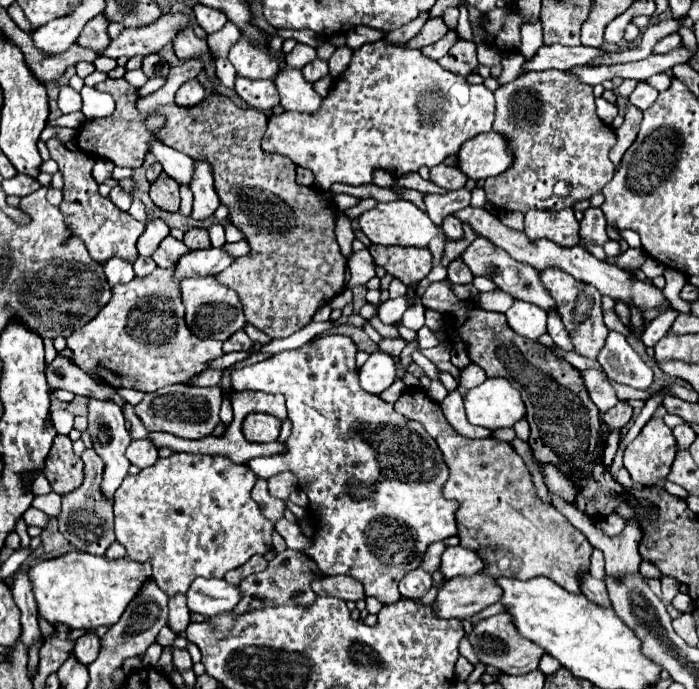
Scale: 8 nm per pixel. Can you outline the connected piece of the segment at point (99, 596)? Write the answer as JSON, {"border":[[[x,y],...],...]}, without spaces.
{"border":[[[68,552],[32,566],[30,580],[42,618],[50,624],[62,622],[70,628],[96,630],[98,626],[112,626],[118,622],[126,606],[142,590],[144,582],[152,580],[152,568],[150,562],[136,562],[130,558],[108,560],[106,556]]]}

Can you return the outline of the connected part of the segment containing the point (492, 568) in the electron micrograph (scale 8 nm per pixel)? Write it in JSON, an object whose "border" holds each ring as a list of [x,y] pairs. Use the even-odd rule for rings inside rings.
{"border":[[[410,388],[406,394],[402,394],[398,398],[398,402],[394,404],[394,408],[402,416],[420,422],[428,430],[428,434],[438,442],[438,446],[444,454],[444,460],[450,466],[450,478],[448,478],[448,484],[444,486],[444,496],[460,502],[460,508],[456,512],[460,544],[464,548],[472,548],[474,552],[478,552],[478,556],[484,560],[482,572],[486,576],[492,576],[492,578],[512,576],[518,580],[530,580],[534,576],[548,576],[556,584],[564,586],[564,590],[580,592],[578,576],[580,576],[580,572],[588,570],[588,556],[592,554],[594,548],[588,544],[584,534],[580,530],[576,530],[554,506],[542,504],[538,500],[536,488],[530,480],[530,472],[524,466],[524,460],[520,456],[516,462],[516,450],[512,448],[512,444],[496,440],[492,436],[482,438],[482,440],[468,440],[468,438],[460,436],[458,432],[452,430],[452,426],[448,424],[448,420],[444,418],[444,414],[440,410],[440,406],[436,402],[432,402],[428,398],[428,394],[420,388]],[[502,558],[510,560],[506,570],[498,570],[498,566],[496,566],[496,562]]]}

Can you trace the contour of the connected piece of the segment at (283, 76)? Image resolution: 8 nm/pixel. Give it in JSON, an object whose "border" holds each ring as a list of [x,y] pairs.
{"border":[[[288,64],[280,68],[278,74],[274,76],[274,86],[278,90],[280,106],[284,106],[284,110],[316,112],[316,108],[320,108],[322,98],[314,92],[312,84],[304,80],[300,70]]]}

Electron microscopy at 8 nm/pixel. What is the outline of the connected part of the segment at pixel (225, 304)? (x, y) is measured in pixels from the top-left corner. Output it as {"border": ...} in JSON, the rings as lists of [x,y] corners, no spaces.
{"border":[[[202,276],[202,278],[186,278],[182,280],[182,300],[186,306],[186,324],[192,330],[192,334],[200,336],[202,340],[228,340],[234,332],[244,330],[248,324],[240,298],[234,290],[222,286],[214,276]]]}

